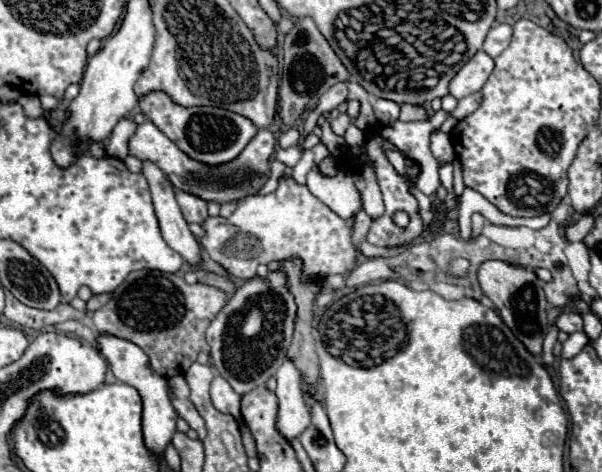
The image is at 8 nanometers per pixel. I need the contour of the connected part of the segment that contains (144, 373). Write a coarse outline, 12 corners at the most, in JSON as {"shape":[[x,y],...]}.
{"shape":[[99,336],[115,378],[143,398],[143,438],[161,454],[173,438],[167,380],[137,344]]}

